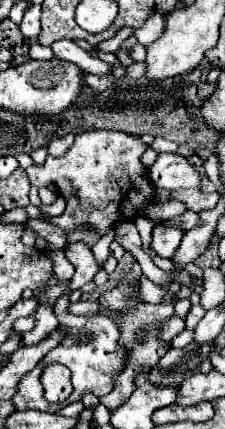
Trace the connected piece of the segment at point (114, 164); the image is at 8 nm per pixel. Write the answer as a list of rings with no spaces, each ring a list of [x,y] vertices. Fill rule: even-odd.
[[[86,130],[80,132],[72,148],[56,158],[48,156],[42,166],[26,168],[30,184],[36,188],[54,184],[60,198],[66,200],[66,210],[58,218],[42,218],[58,226],[68,236],[68,244],[84,242],[94,246],[110,228],[138,216],[148,216],[146,208],[154,202],[156,190],[148,178],[148,170],[140,162],[148,146],[132,134],[114,130]]]

